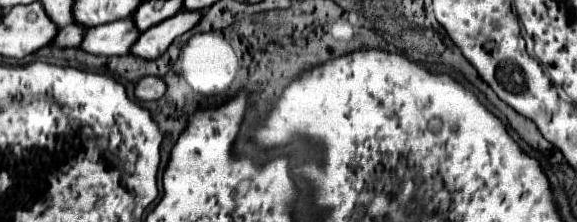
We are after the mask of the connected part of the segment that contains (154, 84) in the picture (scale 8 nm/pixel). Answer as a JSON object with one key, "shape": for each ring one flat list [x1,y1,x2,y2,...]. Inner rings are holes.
{"shape":[[144,77,136,85,136,97,142,101,156,101,166,93,166,83,162,77]]}

